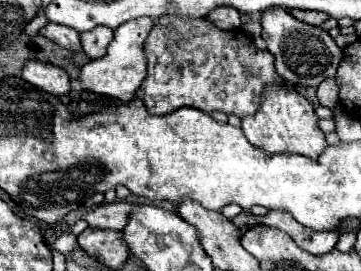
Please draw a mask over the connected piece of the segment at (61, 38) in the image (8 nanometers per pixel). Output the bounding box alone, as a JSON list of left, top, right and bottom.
[40,22,82,50]

